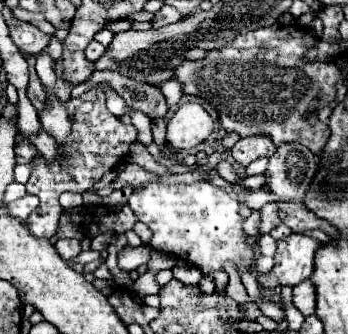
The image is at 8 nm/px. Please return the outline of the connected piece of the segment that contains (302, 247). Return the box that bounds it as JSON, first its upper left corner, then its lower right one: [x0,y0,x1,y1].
[258,234,320,290]

